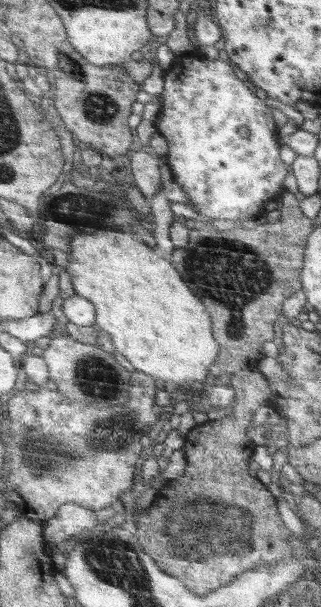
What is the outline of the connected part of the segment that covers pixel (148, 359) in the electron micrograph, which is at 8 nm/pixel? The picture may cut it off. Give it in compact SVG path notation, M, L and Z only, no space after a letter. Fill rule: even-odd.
M96 230L95 233L76 235L71 242L69 262L62 269L69 274L74 294L94 303L97 311L95 323L111 337L120 359L126 364L129 360L135 366L130 369L165 382L207 386L211 381L207 370L220 353L219 344L213 338L209 312L187 288L175 267L167 259L157 256L138 237L123 231Z

